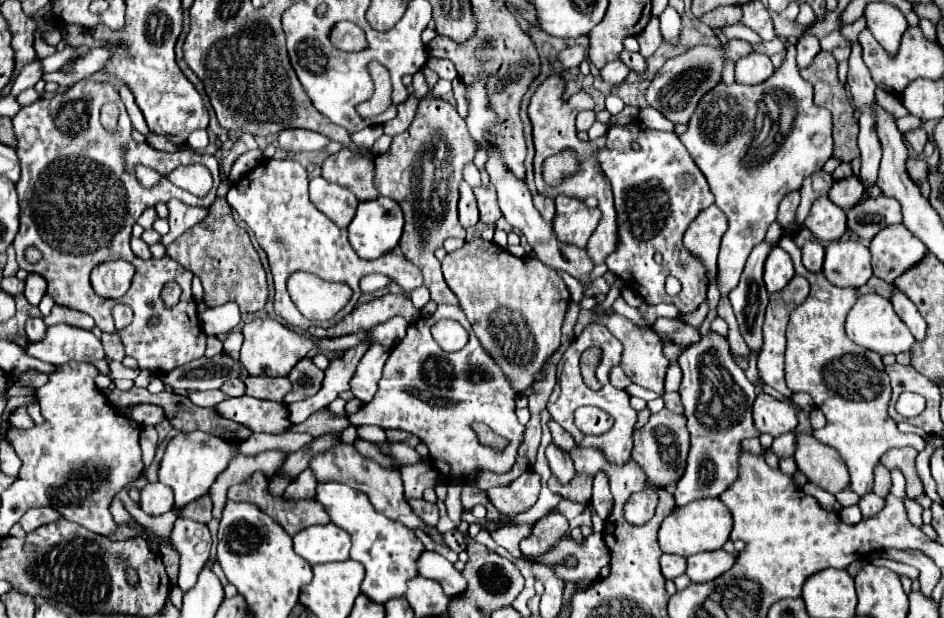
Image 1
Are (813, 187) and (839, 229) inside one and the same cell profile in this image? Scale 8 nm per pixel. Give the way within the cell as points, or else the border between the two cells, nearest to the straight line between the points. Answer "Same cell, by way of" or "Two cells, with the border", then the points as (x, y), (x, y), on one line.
Two cells, with the border (803, 224), (804, 219), (806, 219), (808, 213), (810, 212), (812, 203), (816, 202), (816, 199), (819, 199), (820, 197), (828, 196)

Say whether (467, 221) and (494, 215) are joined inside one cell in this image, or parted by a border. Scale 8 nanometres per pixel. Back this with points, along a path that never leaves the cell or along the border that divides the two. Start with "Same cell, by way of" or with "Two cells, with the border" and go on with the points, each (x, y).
Two cells, with the border (473, 189), (477, 199), (477, 206), (479, 209), (479, 221)

